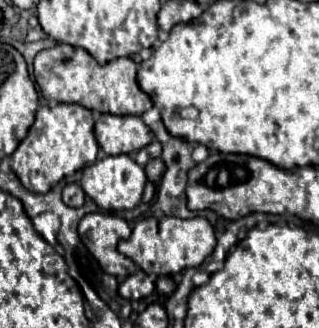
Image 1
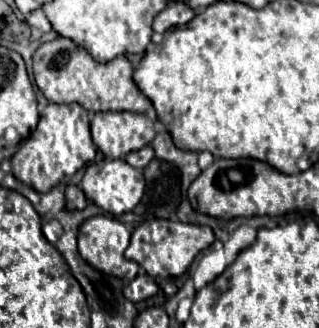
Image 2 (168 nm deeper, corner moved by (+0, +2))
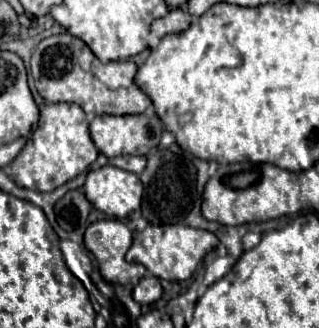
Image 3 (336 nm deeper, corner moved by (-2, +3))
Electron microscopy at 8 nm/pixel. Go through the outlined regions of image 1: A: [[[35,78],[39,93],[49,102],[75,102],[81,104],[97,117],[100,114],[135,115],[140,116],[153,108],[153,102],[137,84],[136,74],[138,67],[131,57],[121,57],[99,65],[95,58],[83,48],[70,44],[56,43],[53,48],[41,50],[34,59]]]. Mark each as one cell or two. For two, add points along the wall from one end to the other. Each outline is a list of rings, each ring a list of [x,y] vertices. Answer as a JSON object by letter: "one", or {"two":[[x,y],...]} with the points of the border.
{"A":"one"}

